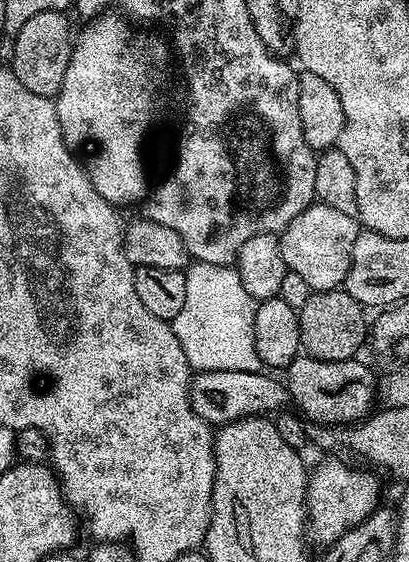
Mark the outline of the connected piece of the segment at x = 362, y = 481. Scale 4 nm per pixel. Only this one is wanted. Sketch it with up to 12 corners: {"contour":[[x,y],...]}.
{"contour":[[337,457],[310,474],[307,523],[324,545],[377,510],[372,470]]}

